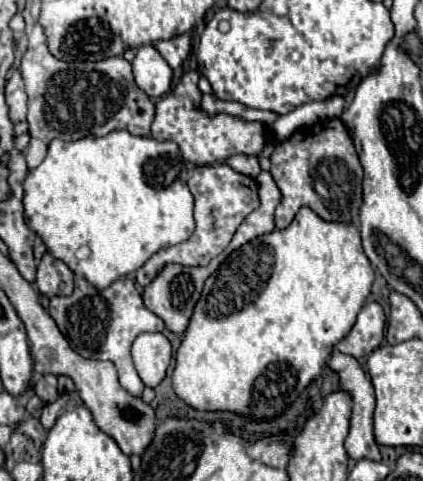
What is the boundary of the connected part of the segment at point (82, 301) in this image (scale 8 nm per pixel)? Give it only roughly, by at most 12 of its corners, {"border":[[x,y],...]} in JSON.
{"border":[[77,276],[49,314],[77,354],[111,360],[119,384],[145,386],[131,344],[165,324],[133,280],[99,290]]}

